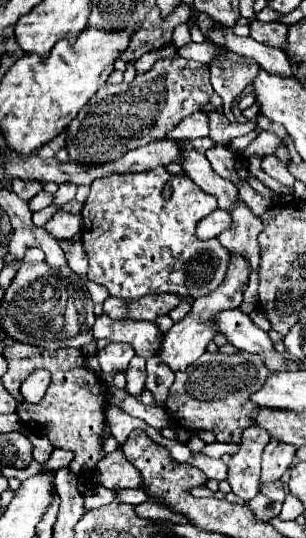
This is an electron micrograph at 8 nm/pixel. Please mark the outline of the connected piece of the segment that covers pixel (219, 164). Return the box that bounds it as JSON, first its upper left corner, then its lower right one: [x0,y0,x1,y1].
[206,146,246,184]

